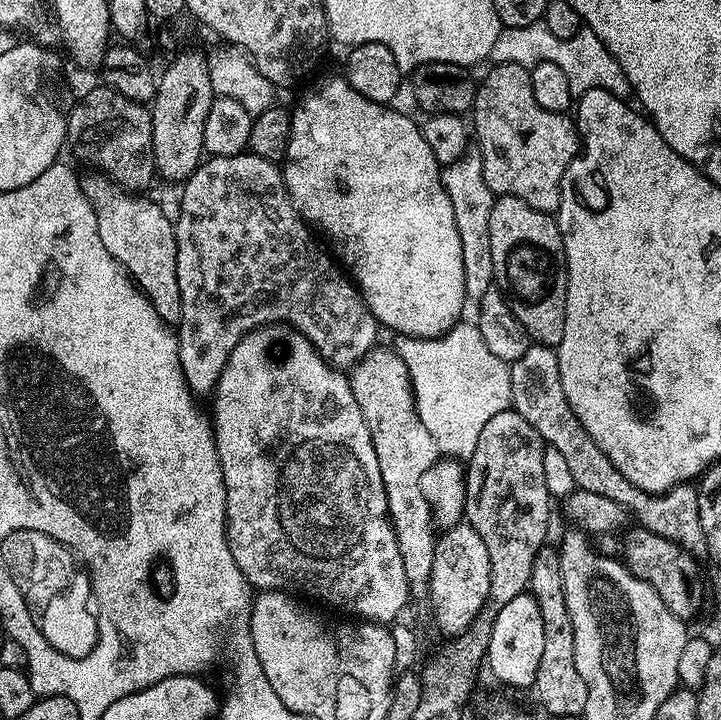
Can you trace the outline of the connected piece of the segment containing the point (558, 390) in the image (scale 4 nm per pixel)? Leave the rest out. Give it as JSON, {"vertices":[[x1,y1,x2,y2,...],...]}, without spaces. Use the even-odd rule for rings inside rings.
{"vertices":[[535,342,529,343,526,354,511,364,512,408,539,434,547,447,558,450,574,474,577,488,590,494,602,494,625,508,639,527,653,532,680,546,681,549,698,548,703,545,702,522,698,522,698,494,691,483,680,484,668,492,653,494,634,486,614,467,598,446,582,430,570,410,558,374,555,351]]}

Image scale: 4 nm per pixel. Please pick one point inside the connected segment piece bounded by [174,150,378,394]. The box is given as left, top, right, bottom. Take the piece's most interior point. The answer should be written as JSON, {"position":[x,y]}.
{"position":[241,246]}

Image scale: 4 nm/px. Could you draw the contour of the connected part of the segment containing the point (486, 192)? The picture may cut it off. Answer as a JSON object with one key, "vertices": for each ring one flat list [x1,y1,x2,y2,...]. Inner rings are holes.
{"vertices":[[472,150,472,153,469,151,456,160,445,163,440,180,444,183,444,189,450,198,450,206,454,206,454,222,458,225,458,238,462,240,465,293,473,298,489,295,494,284,492,279,494,262,490,254,490,210,494,193,484,181,479,151]]}

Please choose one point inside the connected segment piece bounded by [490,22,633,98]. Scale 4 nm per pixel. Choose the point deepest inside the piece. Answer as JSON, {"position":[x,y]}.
{"position":[585,60]}

